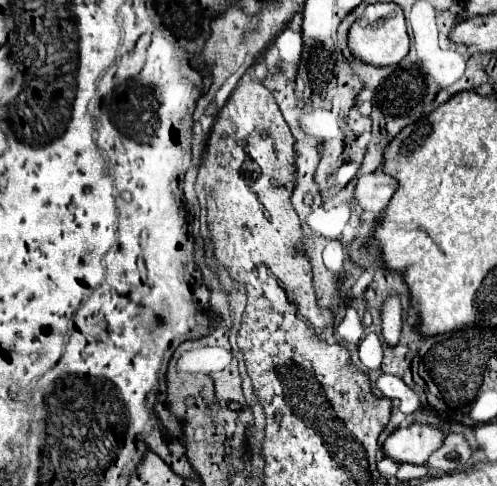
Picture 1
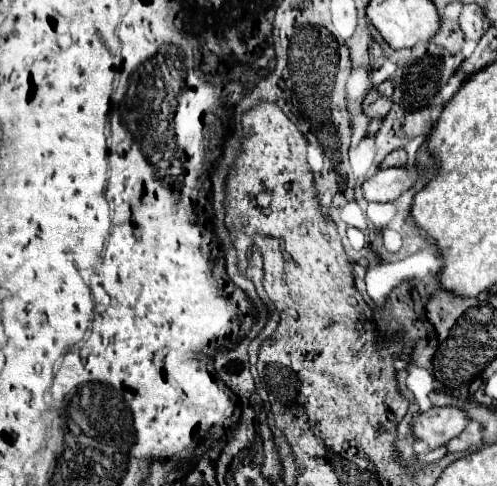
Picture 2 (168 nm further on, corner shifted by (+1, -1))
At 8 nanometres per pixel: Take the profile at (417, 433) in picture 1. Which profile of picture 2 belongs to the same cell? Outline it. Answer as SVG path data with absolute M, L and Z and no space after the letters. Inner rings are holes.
M431 407L413 417L411 433L417 441L427 443L429 449L437 449L455 439L467 423L467 415L457 407Z

